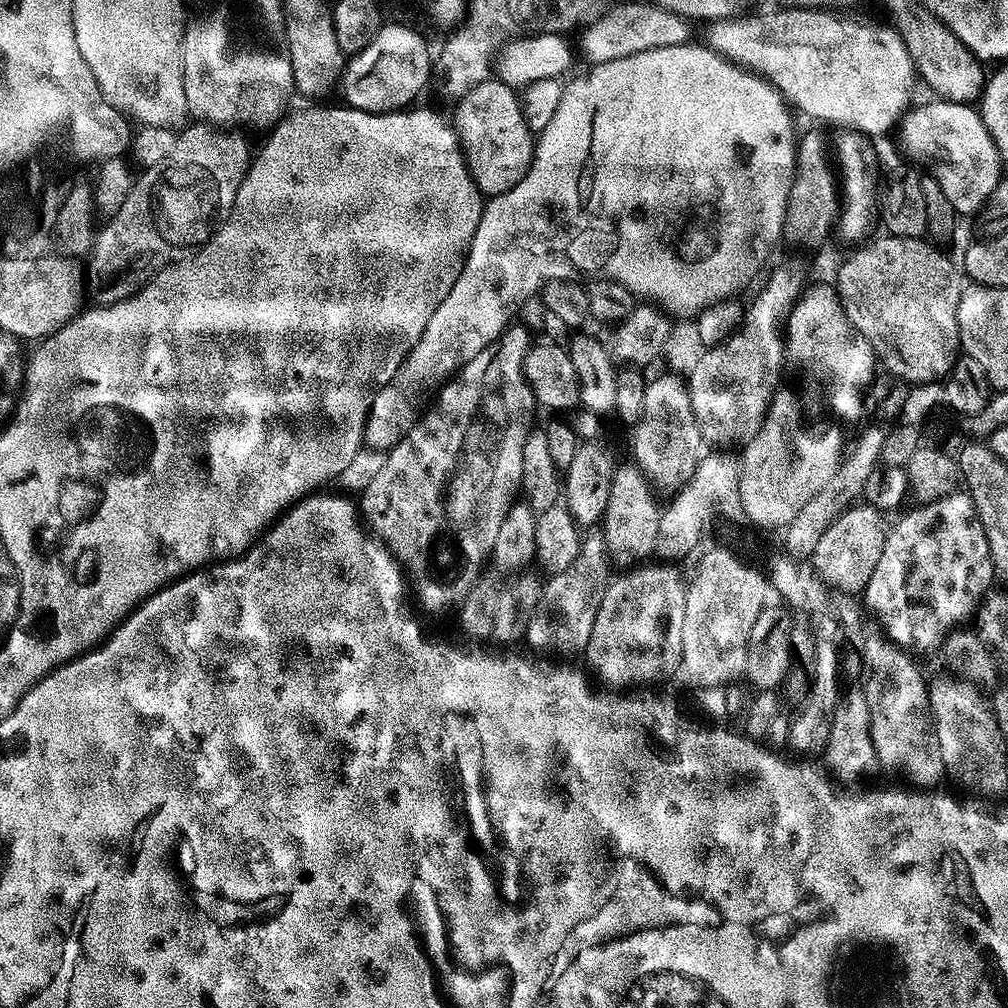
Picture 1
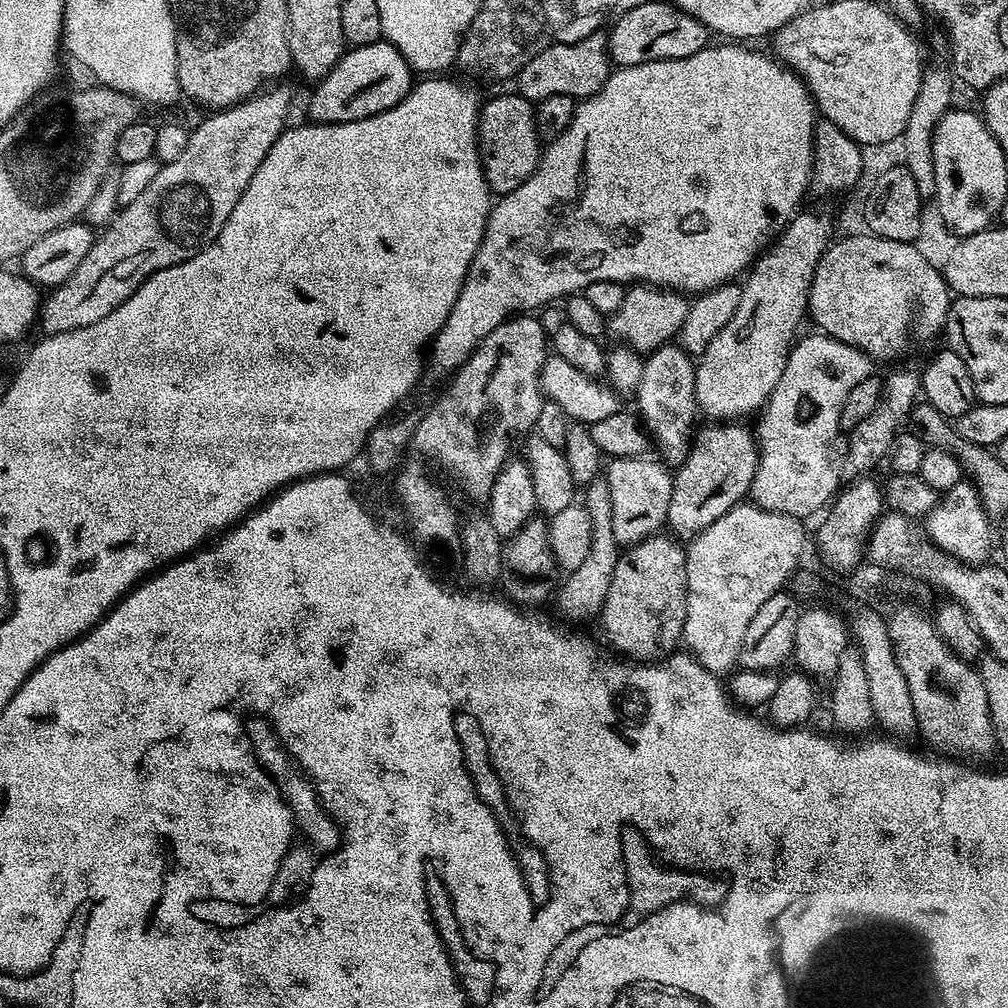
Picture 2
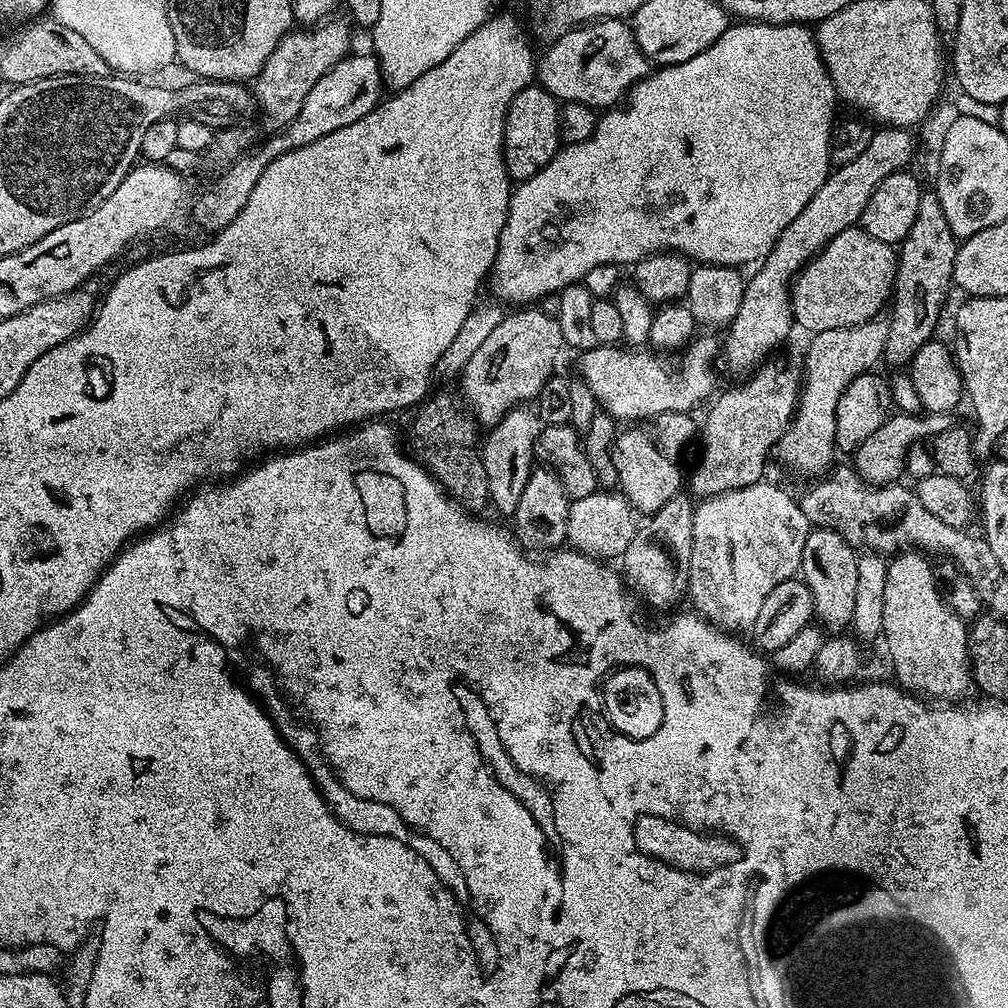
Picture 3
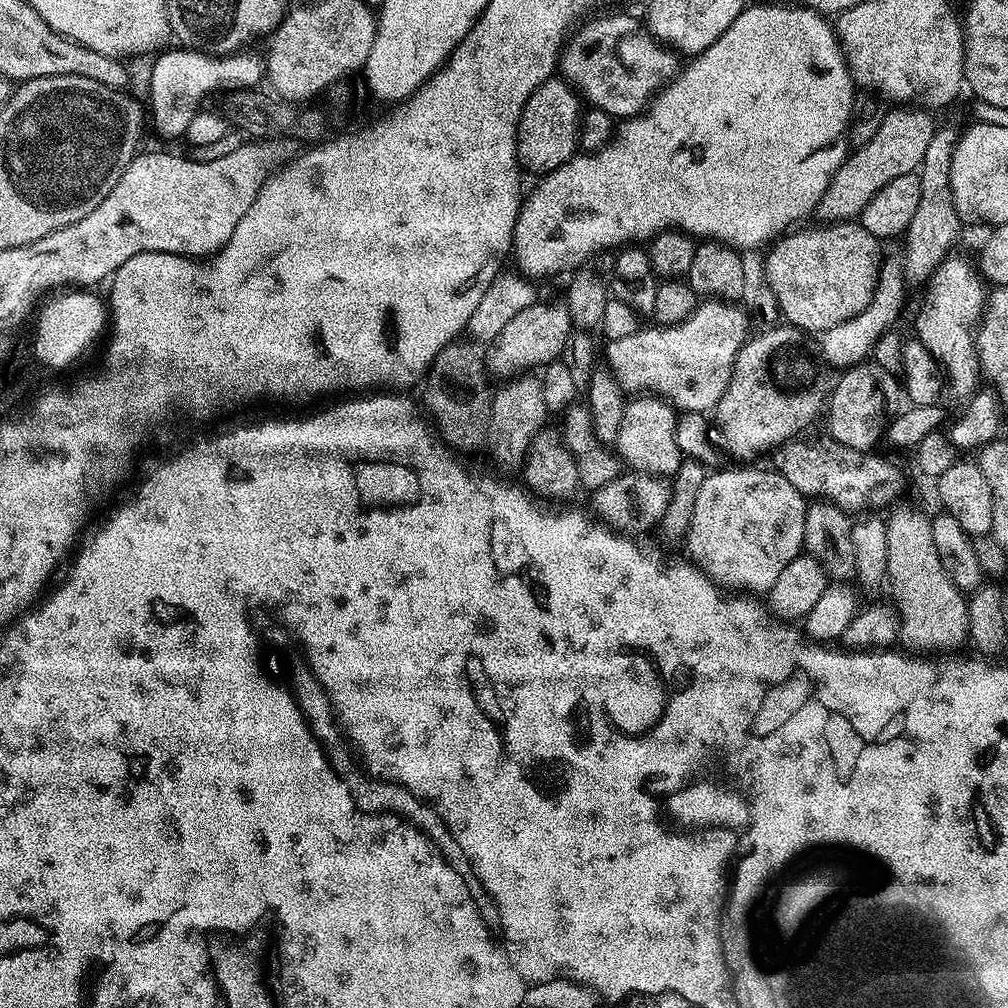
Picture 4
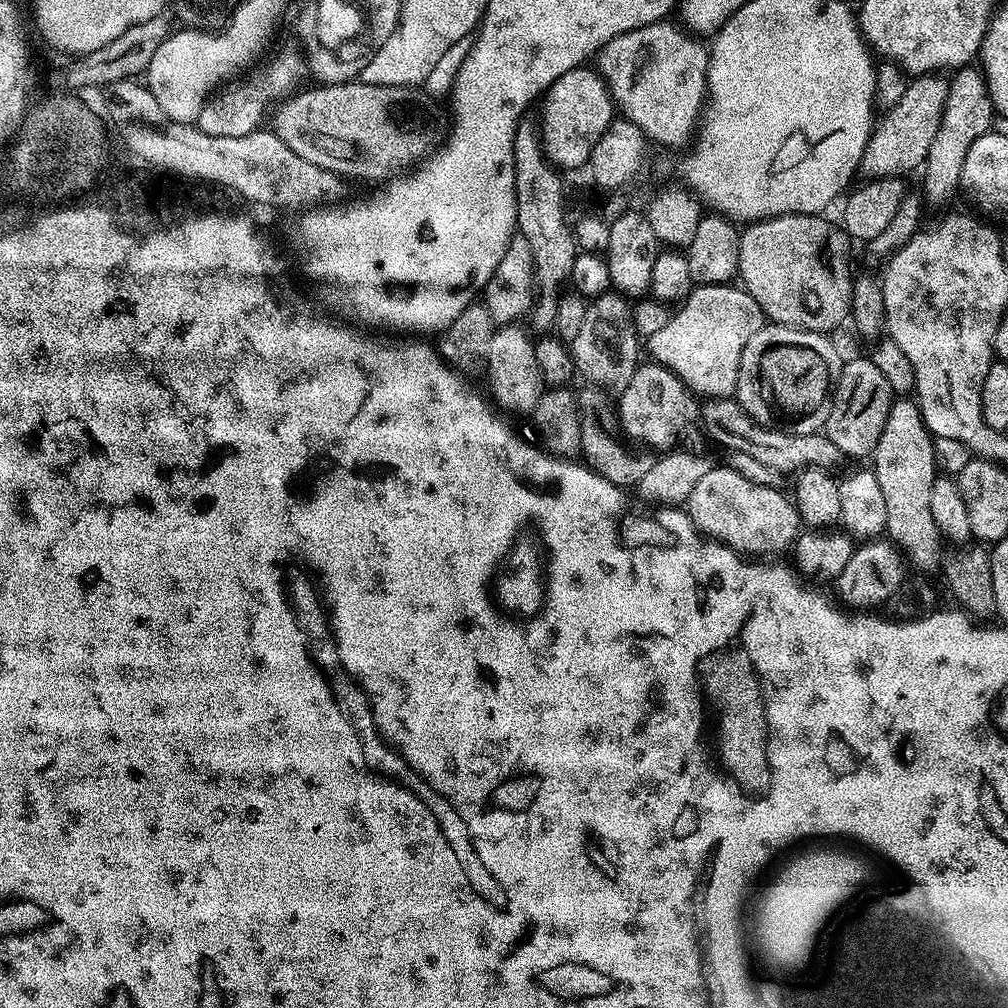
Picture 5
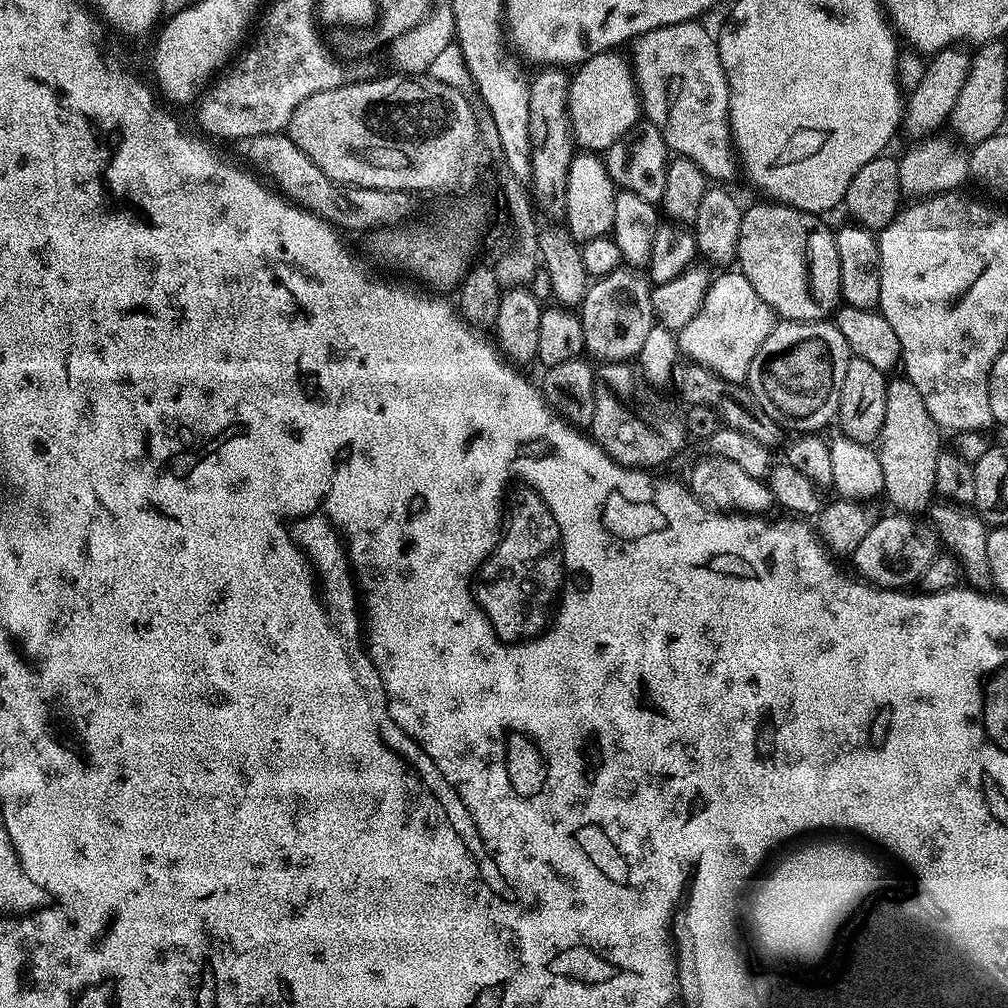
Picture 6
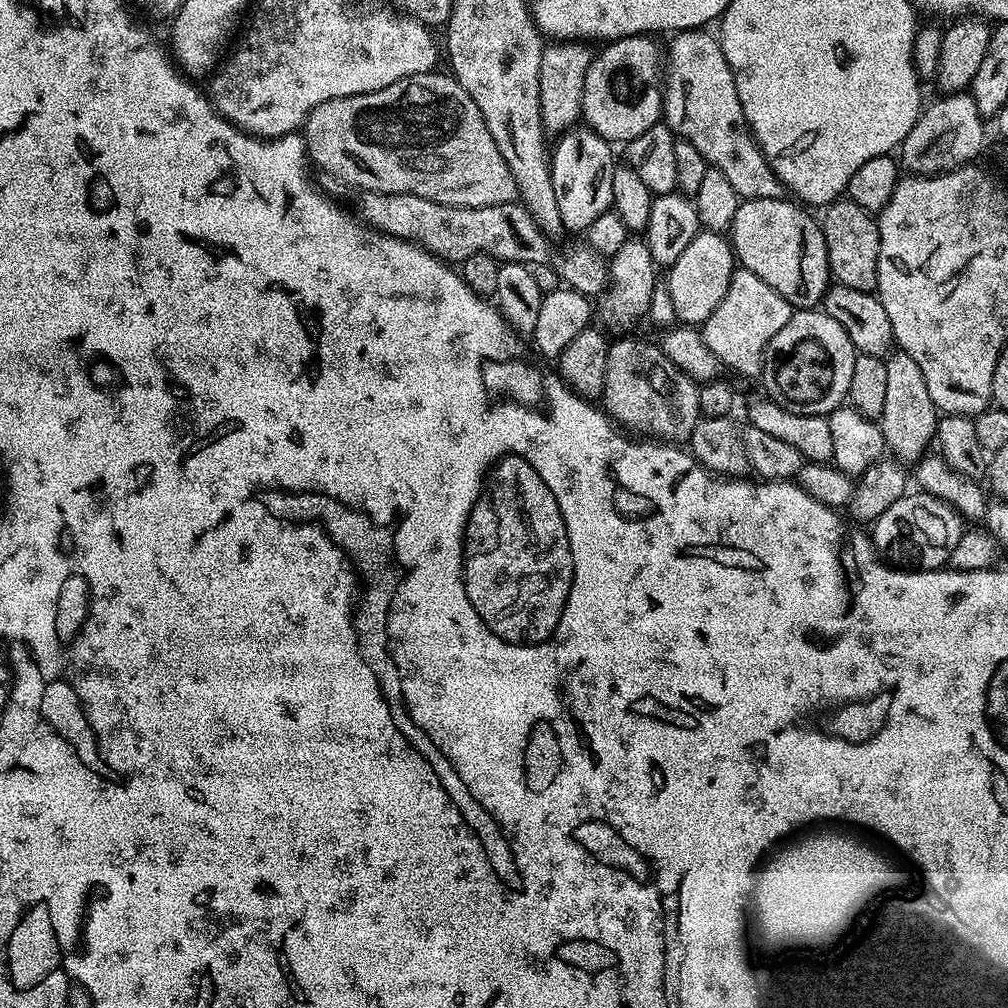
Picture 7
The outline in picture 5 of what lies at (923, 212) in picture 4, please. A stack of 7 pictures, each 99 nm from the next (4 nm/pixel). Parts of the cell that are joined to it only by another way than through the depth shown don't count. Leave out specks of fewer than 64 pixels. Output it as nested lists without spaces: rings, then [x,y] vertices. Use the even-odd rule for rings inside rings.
[[[976,66],[957,68],[948,80],[946,106],[942,110],[942,122],[934,142],[930,145],[930,154],[926,154],[922,165],[924,172],[924,192],[922,200],[925,205],[933,204],[940,208],[947,200],[952,200],[956,192],[961,191],[962,162],[966,162],[966,153],[978,137],[986,135],[993,127],[994,109],[988,93],[988,84],[984,81],[983,71]]]

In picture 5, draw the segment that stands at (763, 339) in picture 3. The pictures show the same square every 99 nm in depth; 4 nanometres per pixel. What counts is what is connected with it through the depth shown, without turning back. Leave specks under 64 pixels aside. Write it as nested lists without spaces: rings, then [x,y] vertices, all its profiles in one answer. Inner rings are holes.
[[[929,74],[927,76],[917,76],[909,79],[906,86],[906,94],[898,98],[898,106],[894,106],[890,111],[883,113],[875,121],[872,136],[866,142],[866,150],[860,159],[859,175],[865,181],[881,180],[887,176],[907,177],[907,172],[912,172],[921,167],[930,154],[930,145],[934,142],[934,134],[938,134],[938,126],[942,122],[942,110],[946,106],[946,94],[948,93],[948,80],[940,74]]]

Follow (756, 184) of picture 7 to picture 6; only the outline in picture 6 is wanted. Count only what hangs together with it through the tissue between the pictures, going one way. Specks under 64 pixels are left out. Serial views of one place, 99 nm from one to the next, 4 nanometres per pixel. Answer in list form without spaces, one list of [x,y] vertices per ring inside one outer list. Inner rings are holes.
[[[696,20],[643,32],[631,41],[630,69],[647,123],[658,126],[669,153],[689,160],[712,182],[726,182],[734,168],[728,127],[728,79],[720,62],[717,37]]]

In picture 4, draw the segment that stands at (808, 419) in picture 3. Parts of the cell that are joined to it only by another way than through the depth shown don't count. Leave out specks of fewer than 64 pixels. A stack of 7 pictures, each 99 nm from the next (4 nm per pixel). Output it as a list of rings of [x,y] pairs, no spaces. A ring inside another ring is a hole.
[[[885,255],[880,261],[880,269],[876,274],[876,285],[872,291],[870,302],[866,310],[854,314],[846,322],[838,322],[838,326],[830,326],[818,340],[818,347],[827,363],[833,369],[845,370],[855,364],[863,364],[871,357],[874,342],[882,333],[889,331],[892,324],[900,316],[900,311],[904,308],[904,284],[906,277],[904,275],[904,257]]]

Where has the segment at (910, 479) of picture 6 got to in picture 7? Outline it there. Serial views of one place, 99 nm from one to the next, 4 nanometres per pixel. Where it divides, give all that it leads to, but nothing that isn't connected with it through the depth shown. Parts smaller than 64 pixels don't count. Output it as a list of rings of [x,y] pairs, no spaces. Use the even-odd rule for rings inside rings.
[[[893,351],[884,364],[886,396],[878,417],[884,447],[901,462],[919,461],[929,451],[928,443],[931,445],[936,439],[938,410],[930,398],[930,390],[926,390],[926,378],[922,378],[922,370],[918,370],[918,362],[910,354]]]

